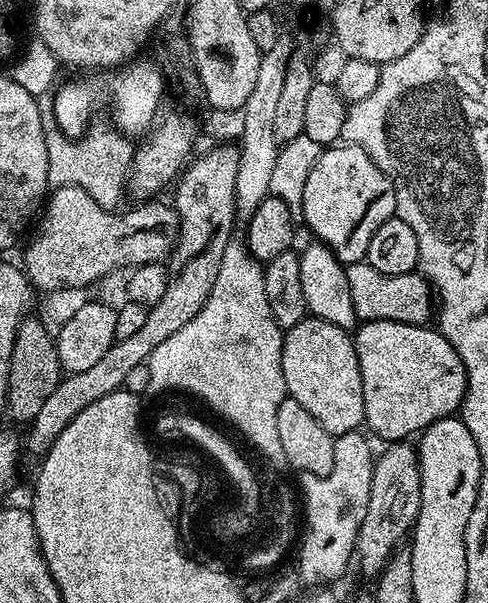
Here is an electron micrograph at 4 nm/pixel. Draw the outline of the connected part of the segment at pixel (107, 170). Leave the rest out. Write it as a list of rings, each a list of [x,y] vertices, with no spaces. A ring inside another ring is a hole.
[[[50,93],[38,98],[48,152],[48,184],[51,188],[76,186],[93,196],[102,209],[114,211],[125,198],[127,172],[131,169],[133,146],[114,129],[92,125],[81,138],[66,138],[55,119],[55,100]]]

